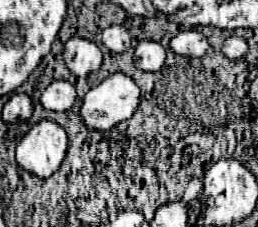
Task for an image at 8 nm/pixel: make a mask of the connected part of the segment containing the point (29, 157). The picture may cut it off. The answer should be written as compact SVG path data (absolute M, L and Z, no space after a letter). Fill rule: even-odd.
M43 119L33 125L17 145L17 165L41 179L51 177L65 159L67 133L55 121Z

